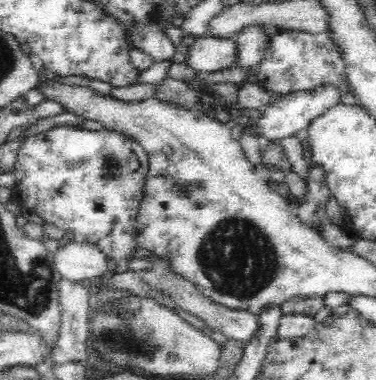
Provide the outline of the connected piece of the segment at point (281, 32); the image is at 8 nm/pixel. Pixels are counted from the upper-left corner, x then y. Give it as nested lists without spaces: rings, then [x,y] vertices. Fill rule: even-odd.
[[[262,24],[257,27],[260,28],[264,42],[263,56],[252,82],[263,90],[282,95],[290,92],[307,92],[321,87],[331,87],[339,93],[352,90],[347,76],[345,51],[333,31],[312,33],[274,24]]]

